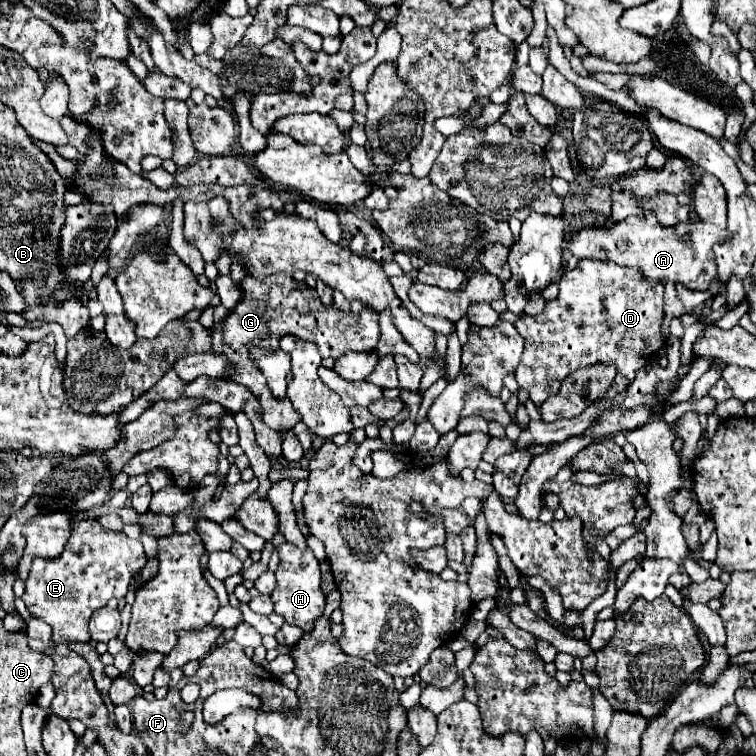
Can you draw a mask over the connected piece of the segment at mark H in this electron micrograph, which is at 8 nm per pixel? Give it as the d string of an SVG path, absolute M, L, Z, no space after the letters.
M292 543L280 545L280 565L276 571L276 589L272 593L274 611L290 625L302 627L306 633L314 627L314 619L324 611L324 593L320 589L320 567L318 559L310 549L300 551Z

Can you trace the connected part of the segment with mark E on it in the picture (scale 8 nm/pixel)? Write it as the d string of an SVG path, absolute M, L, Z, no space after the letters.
M76 519L74 527L72 527L72 535L64 547L64 551L54 557L54 559L34 559L32 569L28 573L26 579L26 591L22 595L28 611L32 617L48 623L54 631L54 641L56 643L64 643L64 641L80 641L80 643L88 643L90 635L88 635L88 621L92 617L92 613L96 609L102 609L112 597L120 599L126 595L128 591L128 583L132 579L132 575L136 571L140 571L148 557L144 553L142 543L138 541L138 555L134 545L130 545L134 539L126 537L124 533L116 533L116 531L108 531L104 529L98 521L94 519Z

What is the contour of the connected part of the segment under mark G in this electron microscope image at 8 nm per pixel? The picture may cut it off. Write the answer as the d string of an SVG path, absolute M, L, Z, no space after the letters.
M276 273L264 279L246 277L240 281L242 297L236 303L236 307L226 315L224 321L214 323L210 331L210 353L224 355L228 359L226 367L226 379L232 379L236 383L242 383L248 387L248 391L258 399L262 407L262 423L268 425L274 431L288 431L296 423L302 421L300 413L294 409L288 397L278 399L272 395L272 391L266 385L266 379L262 371L256 367L250 349L266 349L276 351L280 349L280 339L286 335L294 335L306 341L312 341L318 345L320 355L338 359L346 351L374 351L378 347L380 327L378 327L378 315L374 311L362 309L360 315L342 313L334 305L324 307L318 299L316 289L310 289L304 285L304 281L296 281L288 273Z

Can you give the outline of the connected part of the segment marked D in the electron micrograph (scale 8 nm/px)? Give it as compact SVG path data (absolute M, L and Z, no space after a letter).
M580 259L572 271L562 275L558 285L558 297L548 301L540 315L520 315L514 323L526 341L516 381L540 409L576 369L614 361L616 379L602 397L612 399L632 383L640 367L646 367L646 359L656 357L666 345L660 333L664 321L664 285L646 283L630 267L618 267L602 259Z

